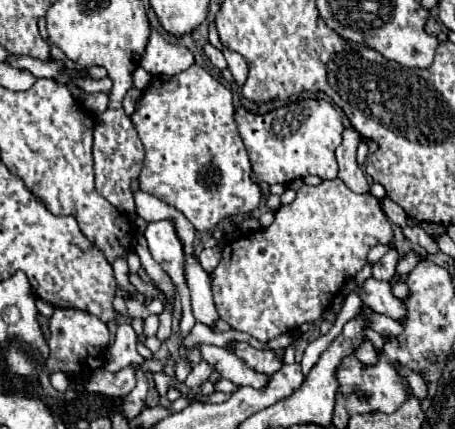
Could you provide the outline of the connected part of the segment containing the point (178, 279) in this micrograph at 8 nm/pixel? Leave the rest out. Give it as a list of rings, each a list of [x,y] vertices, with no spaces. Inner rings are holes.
[[[151,222],[143,232],[143,236],[147,238],[147,246],[153,260],[161,264],[161,268],[171,276],[171,280],[177,286],[179,300],[183,304],[181,334],[179,334],[179,340],[183,342],[195,326],[195,318],[191,314],[191,304],[189,304],[189,290],[183,278],[183,246],[175,236],[175,228],[171,226],[171,222]]]

